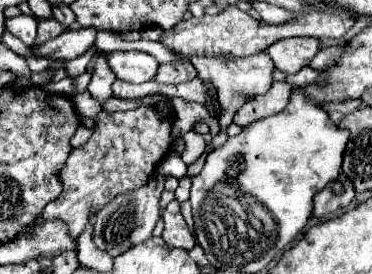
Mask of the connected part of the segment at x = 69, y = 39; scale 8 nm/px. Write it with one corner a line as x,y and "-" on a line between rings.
80,28
80,30
66,30
48,44
34,48
36,56
46,56
54,60
72,60
82,56
96,40
96,28

